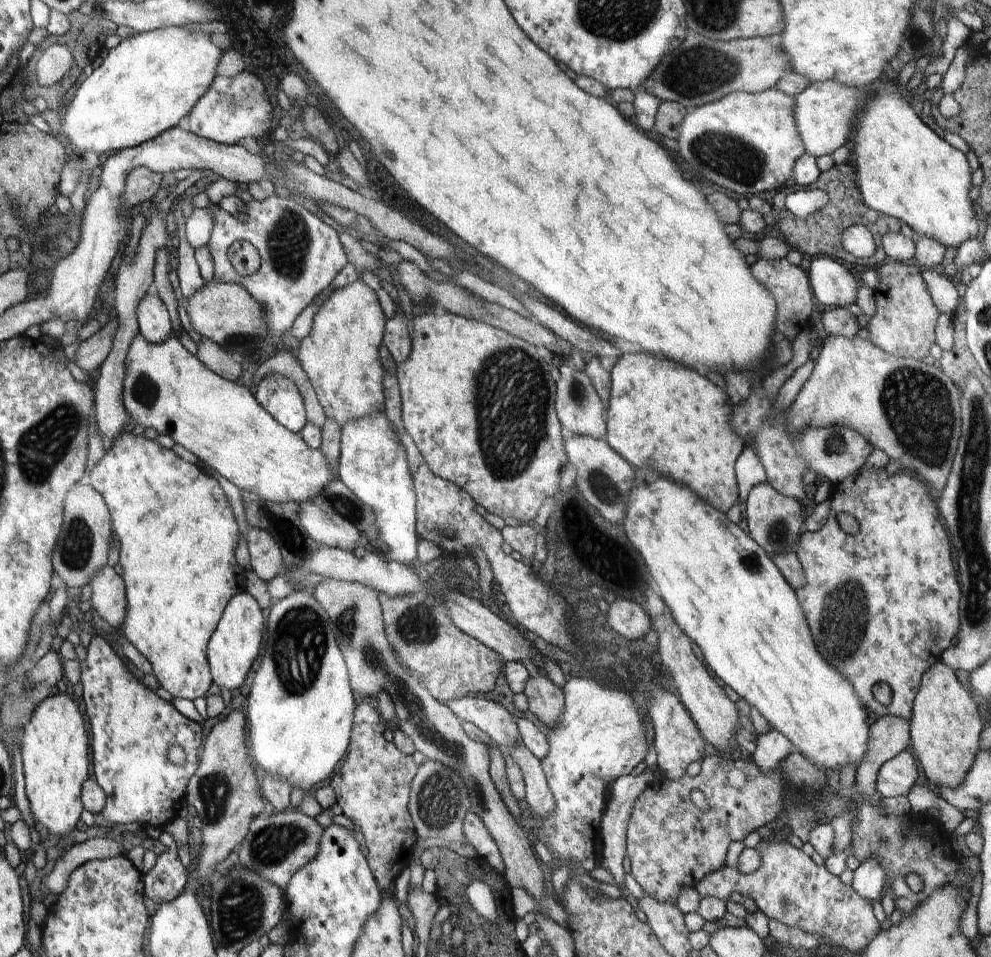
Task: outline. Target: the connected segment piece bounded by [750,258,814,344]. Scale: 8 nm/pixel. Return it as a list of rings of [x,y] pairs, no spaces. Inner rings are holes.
[[[760,258],[756,264],[750,266],[750,272],[775,298],[777,306],[775,330],[783,332],[792,344],[795,336],[811,325],[810,316],[814,312],[814,302],[812,302],[813,292],[808,275],[800,266],[790,263],[787,259]]]

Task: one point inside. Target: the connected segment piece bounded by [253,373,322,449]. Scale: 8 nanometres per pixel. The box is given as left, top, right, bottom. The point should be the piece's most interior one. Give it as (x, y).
(278, 395)

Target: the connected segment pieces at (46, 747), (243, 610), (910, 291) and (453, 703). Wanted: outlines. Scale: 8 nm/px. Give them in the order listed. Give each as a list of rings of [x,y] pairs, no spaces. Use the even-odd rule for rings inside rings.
[[[66,692],[50,694],[41,700],[32,710],[28,722],[20,732],[20,746],[23,758],[23,771],[25,774],[25,792],[29,800],[29,807],[35,816],[50,834],[57,834],[60,838],[71,834],[71,830],[76,828],[76,822],[80,820],[80,814],[84,810],[81,801],[81,788],[83,782],[88,779],[90,772],[90,750],[88,743],[90,735],[86,730],[86,722],[80,705],[76,703]]]
[[[238,593],[230,599],[208,643],[207,657],[214,685],[228,690],[242,686],[250,667],[260,654],[264,629],[264,614],[250,593]]]
[[[891,261],[891,264],[880,266],[880,284],[874,289],[877,311],[866,328],[869,332],[868,340],[878,348],[895,357],[919,361],[929,355],[940,316],[921,277],[921,271],[922,269],[910,262]]]
[[[468,695],[452,699],[446,706],[461,720],[472,722],[490,735],[492,742],[502,749],[517,747],[523,740],[516,724],[516,717],[501,704],[483,695]]]

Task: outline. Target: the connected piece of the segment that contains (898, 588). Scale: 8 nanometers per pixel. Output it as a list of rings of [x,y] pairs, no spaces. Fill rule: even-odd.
[[[862,467],[858,472],[855,472],[852,476],[847,476],[844,480],[840,481],[840,484],[831,486],[829,504],[829,515],[827,523],[819,531],[810,532],[803,530],[801,538],[795,547],[794,553],[799,558],[800,564],[804,569],[806,577],[806,586],[803,589],[795,591],[798,597],[800,606],[804,611],[806,620],[808,621],[813,639],[816,640],[816,646],[820,648],[820,654],[824,657],[824,660],[828,660],[840,674],[844,674],[849,680],[849,683],[853,686],[855,693],[857,694],[863,707],[869,712],[871,719],[878,719],[886,715],[892,715],[902,717],[909,722],[909,718],[912,716],[913,702],[918,694],[918,689],[921,683],[922,675],[933,665],[940,661],[940,657],[943,652],[948,650],[952,646],[952,642],[955,642],[959,629],[959,600],[961,599],[960,583],[956,579],[956,572],[952,565],[952,552],[950,548],[949,534],[944,531],[942,518],[940,517],[939,510],[937,509],[935,495],[932,490],[912,478],[914,474],[908,471],[900,470],[894,474],[886,473],[885,468],[871,469],[868,467]],[[837,514],[850,514],[856,518],[856,522],[860,524],[860,532],[856,536],[850,536],[842,531],[838,520]],[[878,682],[886,682],[892,689],[892,700],[887,706],[882,705],[872,695],[871,688]]]

